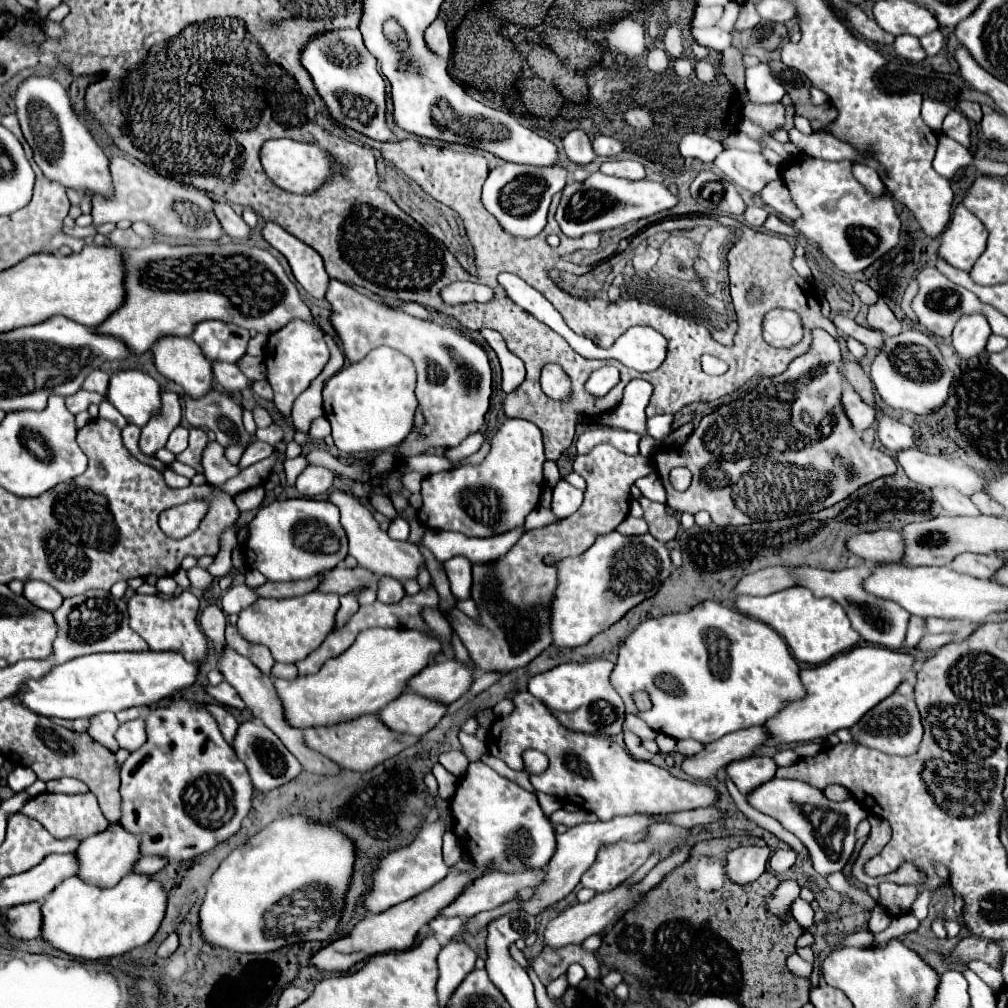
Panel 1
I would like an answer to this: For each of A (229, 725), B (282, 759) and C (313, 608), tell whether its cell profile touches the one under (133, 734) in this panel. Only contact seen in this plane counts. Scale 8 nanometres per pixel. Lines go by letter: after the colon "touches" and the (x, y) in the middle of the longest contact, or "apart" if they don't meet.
A: apart
B: apart
C: apart

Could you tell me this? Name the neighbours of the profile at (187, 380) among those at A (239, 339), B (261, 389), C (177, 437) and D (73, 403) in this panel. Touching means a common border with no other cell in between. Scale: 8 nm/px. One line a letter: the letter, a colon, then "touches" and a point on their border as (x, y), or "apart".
A: touches (200, 349)
B: apart
C: apart
D: apart

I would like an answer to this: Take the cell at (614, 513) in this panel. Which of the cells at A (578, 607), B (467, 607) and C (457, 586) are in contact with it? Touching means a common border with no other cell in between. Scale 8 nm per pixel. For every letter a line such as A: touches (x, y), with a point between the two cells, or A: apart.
A: touches (556, 580)
B: touches (470, 617)
C: touches (472, 582)

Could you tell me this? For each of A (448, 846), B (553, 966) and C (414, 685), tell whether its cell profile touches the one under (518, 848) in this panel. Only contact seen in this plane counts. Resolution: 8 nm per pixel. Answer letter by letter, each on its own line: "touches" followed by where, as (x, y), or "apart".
A: touches (456, 840)
B: apart
C: apart

